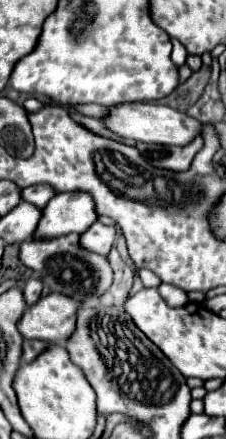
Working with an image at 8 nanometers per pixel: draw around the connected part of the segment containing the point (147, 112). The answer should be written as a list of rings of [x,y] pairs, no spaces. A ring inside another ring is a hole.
[[[119,103],[103,121],[105,127],[119,137],[157,145],[185,145],[193,135],[197,135],[197,131],[201,131],[201,123],[197,119],[161,103]]]

